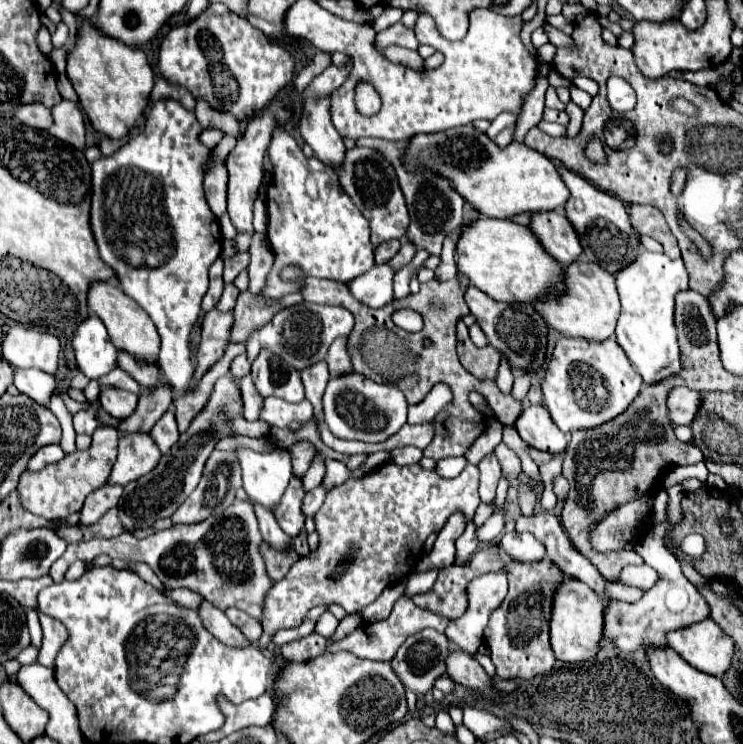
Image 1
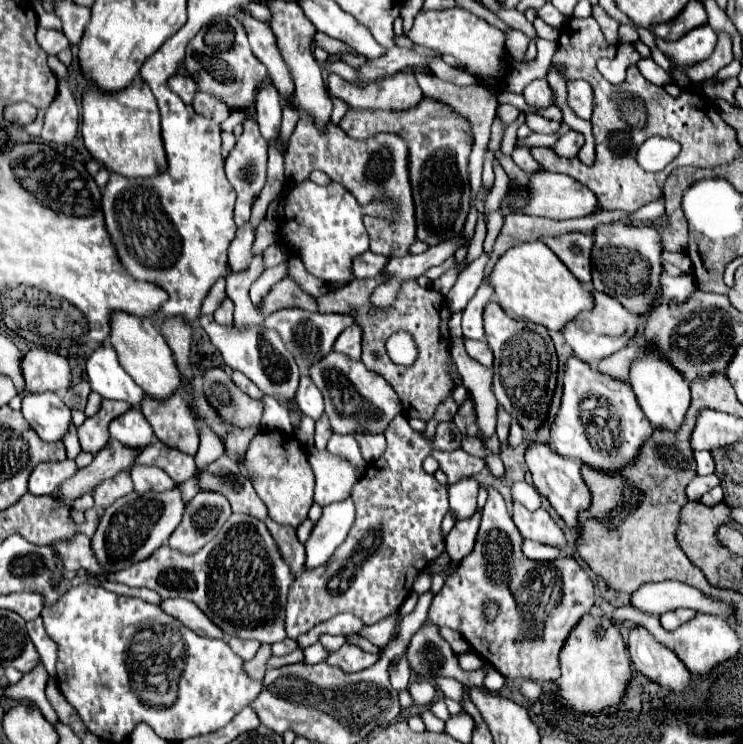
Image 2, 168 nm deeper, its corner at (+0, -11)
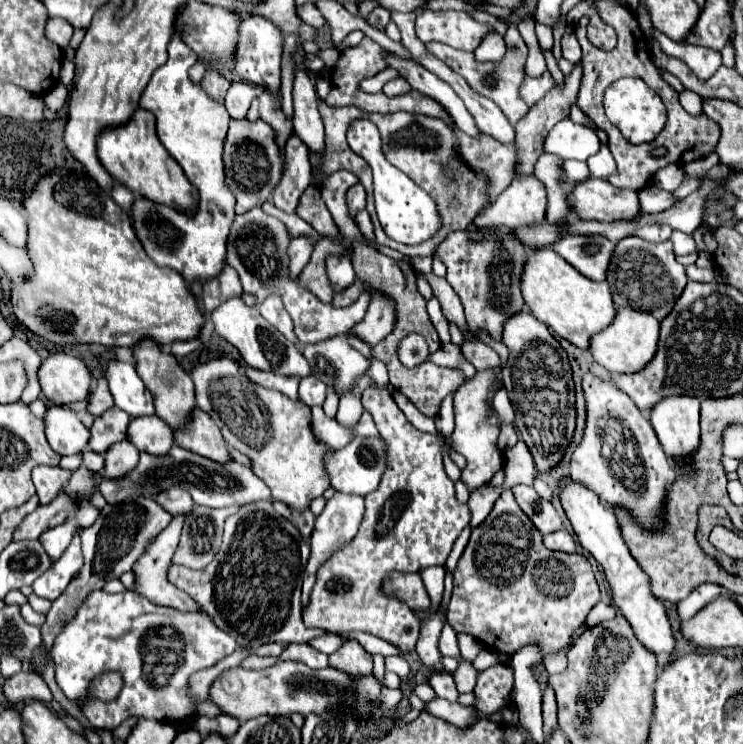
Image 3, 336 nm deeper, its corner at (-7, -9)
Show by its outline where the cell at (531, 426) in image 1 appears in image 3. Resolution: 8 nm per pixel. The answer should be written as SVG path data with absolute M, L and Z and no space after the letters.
M565 476L559 480L559 500L561 506L581 542L581 546L593 554L593 558L603 566L607 582L613 592L613 602L615 606L623 612L623 616L631 622L631 628L637 636L637 640L655 656L659 654L673 654L675 650L675 638L665 614L663 604L651 594L649 590L649 578L647 574L639 568L635 558L631 556L629 548L625 546L615 514L601 506L601 500L597 494L591 494L591 490L585 490L581 482L573 482L571 476Z

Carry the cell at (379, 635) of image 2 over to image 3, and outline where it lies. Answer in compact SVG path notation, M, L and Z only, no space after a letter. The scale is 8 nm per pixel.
M327 632L325 636L319 636L315 640L311 640L311 646L317 648L319 652L325 652L325 654L333 654L339 650L339 646L345 642L345 638L341 638L339 634L331 634Z

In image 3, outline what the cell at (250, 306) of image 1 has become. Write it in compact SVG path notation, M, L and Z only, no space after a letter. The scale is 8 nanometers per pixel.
M321 238L313 250L309 264L303 268L303 272L297 278L299 286L313 292L325 304L329 304L333 298L333 288L331 288L329 278L325 274L325 256L329 252L343 252L343 246L339 246L337 242L333 242L329 238Z

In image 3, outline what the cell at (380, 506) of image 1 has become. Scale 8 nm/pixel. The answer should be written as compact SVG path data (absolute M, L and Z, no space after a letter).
M347 336L347 340L353 348L357 348L361 354L365 354L371 360L371 368L369 368L367 374L375 380L375 386L367 388L363 392L363 408L369 410L369 414L373 416L373 420L377 424L381 438L387 444L387 456L385 456L387 468L385 468L385 474L381 476L379 488L365 496L365 518L361 522L357 538L353 538L343 550L335 552L317 570L317 582L311 590L309 606L303 608L303 622L305 622L307 628L325 628L329 632L361 630L361 632L379 636L383 640L389 640L391 644L399 646L403 652L409 652L409 650L415 648L415 642L419 638L419 620L407 608L407 604L403 600L397 600L393 596L383 594L381 586L391 572L411 574L411 572L425 570L429 566L437 566L437 564L443 566L451 548L453 548L453 542L457 540L461 530L469 524L469 508L457 502L455 486L443 470L443 448L445 446L451 448L449 438L441 432L427 434L427 432L417 430L405 418L405 414L393 402L391 392L387 390L389 378L387 378L385 364L371 358L371 348L365 342L351 338L351 336Z

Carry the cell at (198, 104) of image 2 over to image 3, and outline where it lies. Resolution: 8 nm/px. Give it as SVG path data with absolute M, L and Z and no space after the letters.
M207 70L205 78L201 82L201 88L217 102L225 100L225 94L227 94L229 86L231 86L231 82L225 76L221 76L219 72L215 72L215 70Z

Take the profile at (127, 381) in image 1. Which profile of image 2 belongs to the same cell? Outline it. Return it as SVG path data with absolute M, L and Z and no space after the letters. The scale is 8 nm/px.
M104 400L100 412L94 414L92 418L86 418L86 422L82 426L78 426L78 430L76 430L82 450L90 452L90 454L100 452L110 440L108 424L114 418L118 418L122 412L126 412L128 408L130 408L130 404L122 404L116 400Z

